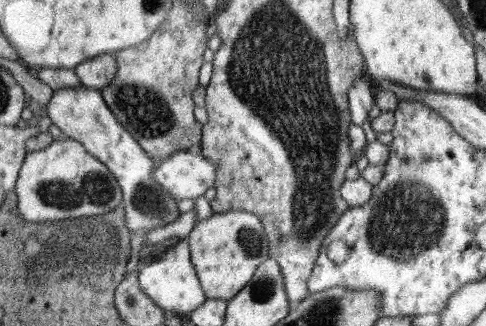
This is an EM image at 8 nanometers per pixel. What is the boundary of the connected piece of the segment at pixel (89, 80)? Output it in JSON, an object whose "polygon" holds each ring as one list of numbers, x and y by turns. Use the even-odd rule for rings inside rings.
{"polygon":[[115,55,93,57,91,61,83,61,83,65,77,65,73,71,75,71,75,75,79,77,79,83,83,83,85,89,99,91,115,79,117,61,115,61]]}

